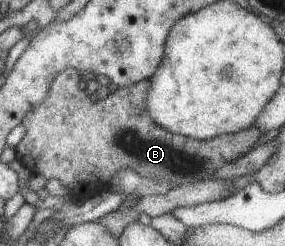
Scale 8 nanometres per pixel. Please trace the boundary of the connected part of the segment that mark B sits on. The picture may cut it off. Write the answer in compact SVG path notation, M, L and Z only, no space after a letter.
M74 69L61 70L51 81L42 104L26 115L23 120L25 133L17 146L16 158L20 159L33 174L41 174L45 179L56 178L68 190L74 203L81 203L92 197L94 190L106 190L113 174L120 169L132 169L138 176L156 182L167 182L172 187L208 179L216 168L236 160L242 154L256 147L263 130L248 127L234 134L224 133L211 139L198 140L177 135L164 130L149 117L145 109L149 80L142 79L128 88L118 88L102 100L90 102L80 90L80 73Z

